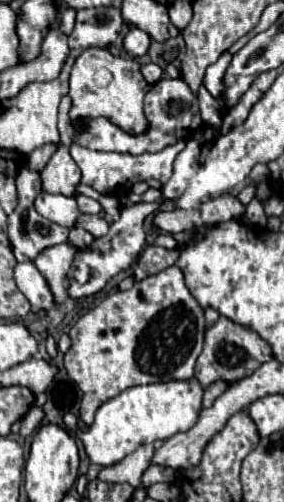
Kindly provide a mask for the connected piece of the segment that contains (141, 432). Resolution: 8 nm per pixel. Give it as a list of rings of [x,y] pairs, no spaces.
[[[196,378],[186,382],[134,386],[120,392],[118,396],[104,402],[96,412],[94,424],[88,430],[80,432],[80,440],[88,458],[98,466],[114,466],[142,444],[166,440],[176,432],[186,432],[198,420],[202,394],[204,390]]]

